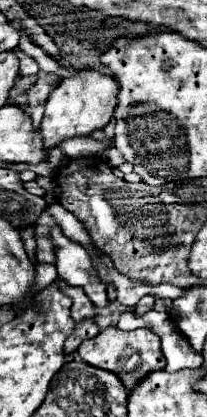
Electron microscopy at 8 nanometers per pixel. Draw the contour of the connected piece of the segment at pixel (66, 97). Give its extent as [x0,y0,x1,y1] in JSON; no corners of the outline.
[41,69,117,149]

